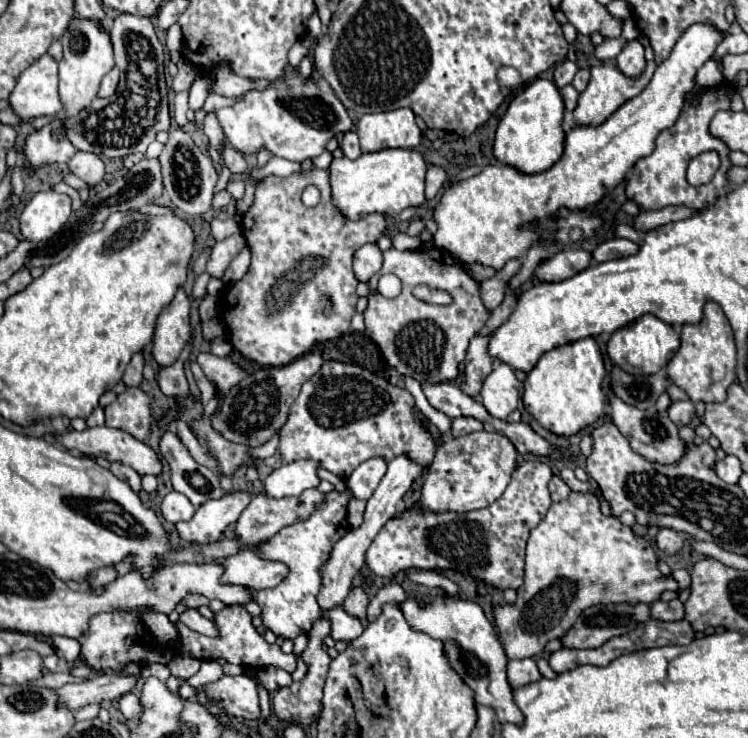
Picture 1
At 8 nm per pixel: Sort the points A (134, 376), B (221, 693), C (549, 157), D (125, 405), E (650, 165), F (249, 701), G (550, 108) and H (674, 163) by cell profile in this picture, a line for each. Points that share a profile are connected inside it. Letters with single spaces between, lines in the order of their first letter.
A
B F
C G
D
E H

